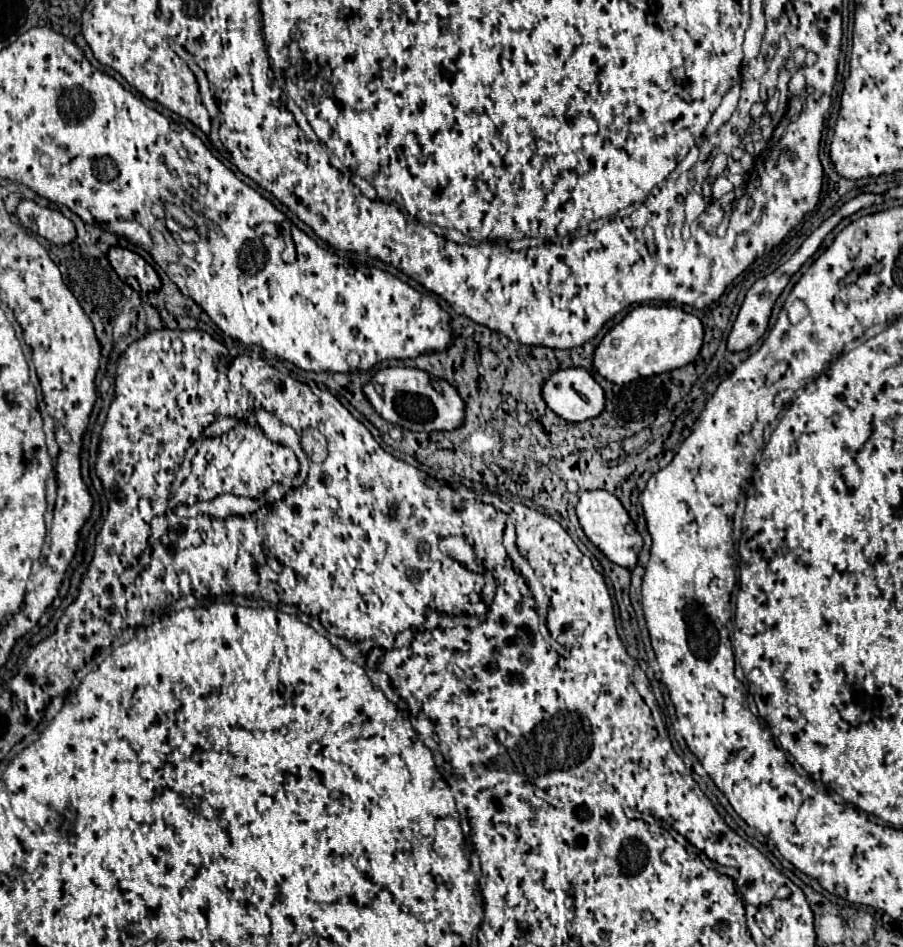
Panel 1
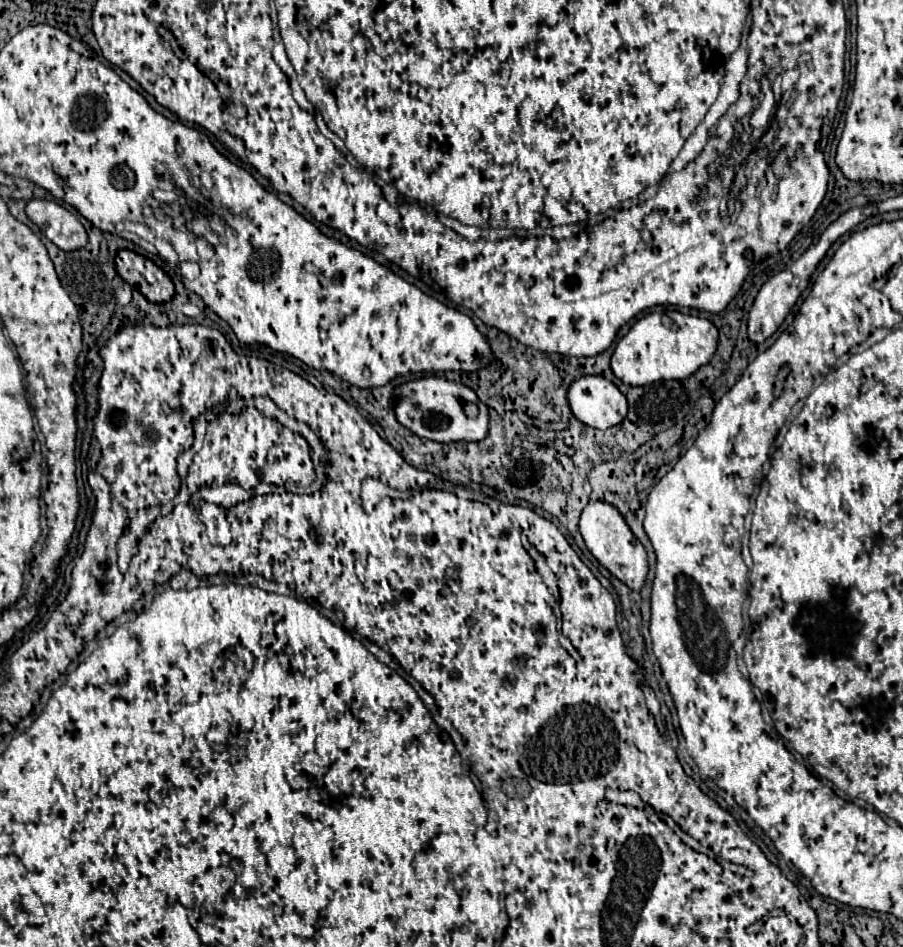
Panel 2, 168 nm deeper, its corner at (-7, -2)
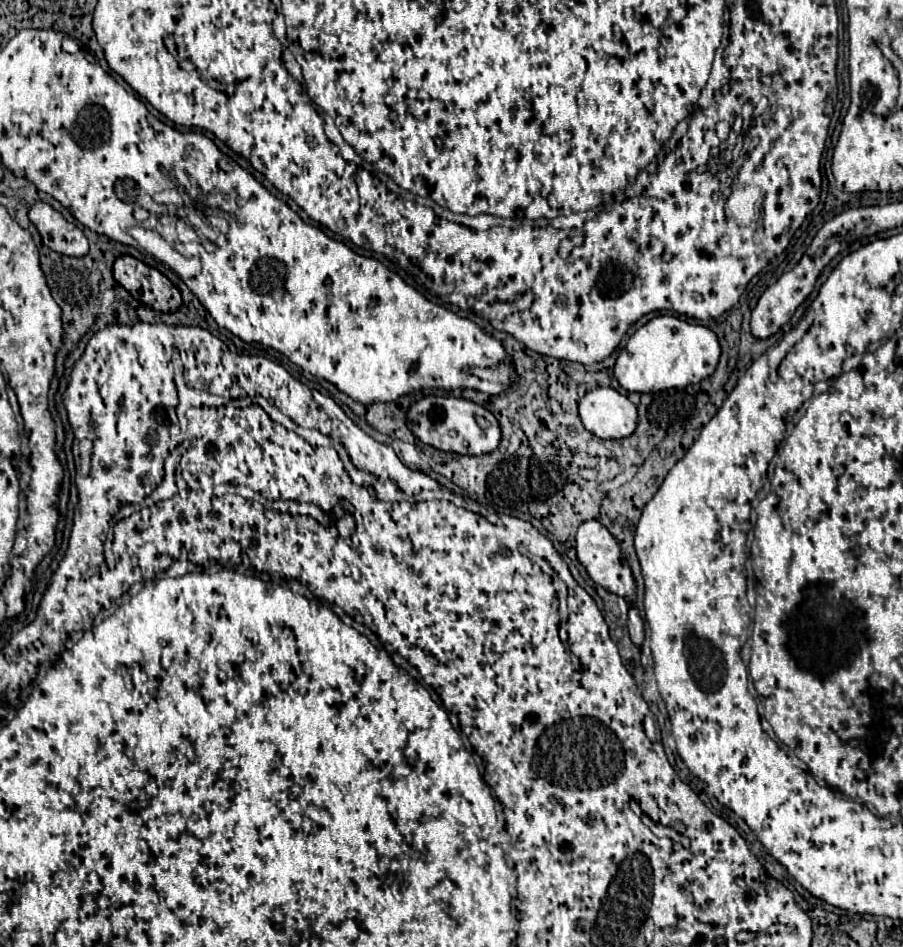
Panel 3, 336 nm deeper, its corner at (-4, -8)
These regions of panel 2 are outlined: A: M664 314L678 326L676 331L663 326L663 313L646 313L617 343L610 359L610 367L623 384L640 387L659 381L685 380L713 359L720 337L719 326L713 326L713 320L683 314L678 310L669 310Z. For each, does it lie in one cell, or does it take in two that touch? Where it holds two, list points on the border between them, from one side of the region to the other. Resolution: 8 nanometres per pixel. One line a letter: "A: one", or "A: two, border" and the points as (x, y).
A: one

